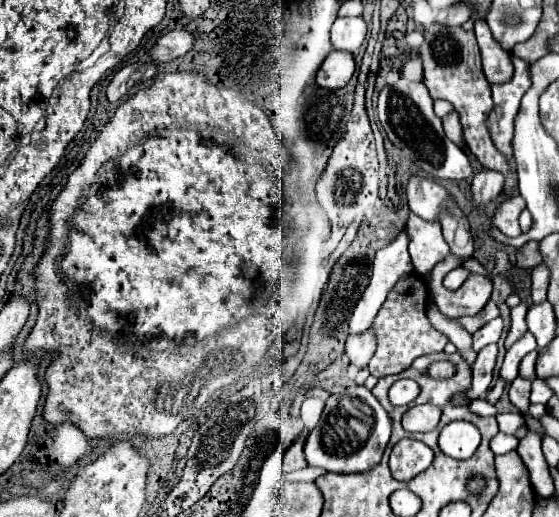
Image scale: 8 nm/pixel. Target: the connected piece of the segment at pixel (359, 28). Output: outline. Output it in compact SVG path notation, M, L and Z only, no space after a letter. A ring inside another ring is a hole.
M363 16L337 18L331 28L333 46L337 50L349 50L353 54L359 52L365 36L367 36L367 22L363 20Z

